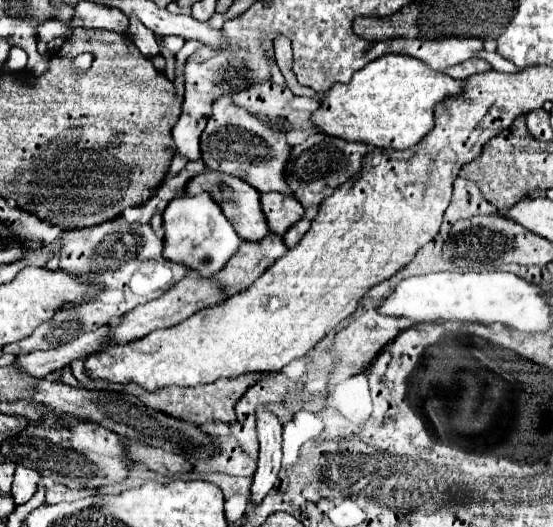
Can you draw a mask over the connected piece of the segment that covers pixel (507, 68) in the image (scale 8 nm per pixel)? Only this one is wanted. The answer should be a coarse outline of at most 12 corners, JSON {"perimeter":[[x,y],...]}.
{"perimeter":[[481,52],[479,58],[499,72],[521,72],[527,70],[513,66],[513,62],[501,58],[497,52]]}

